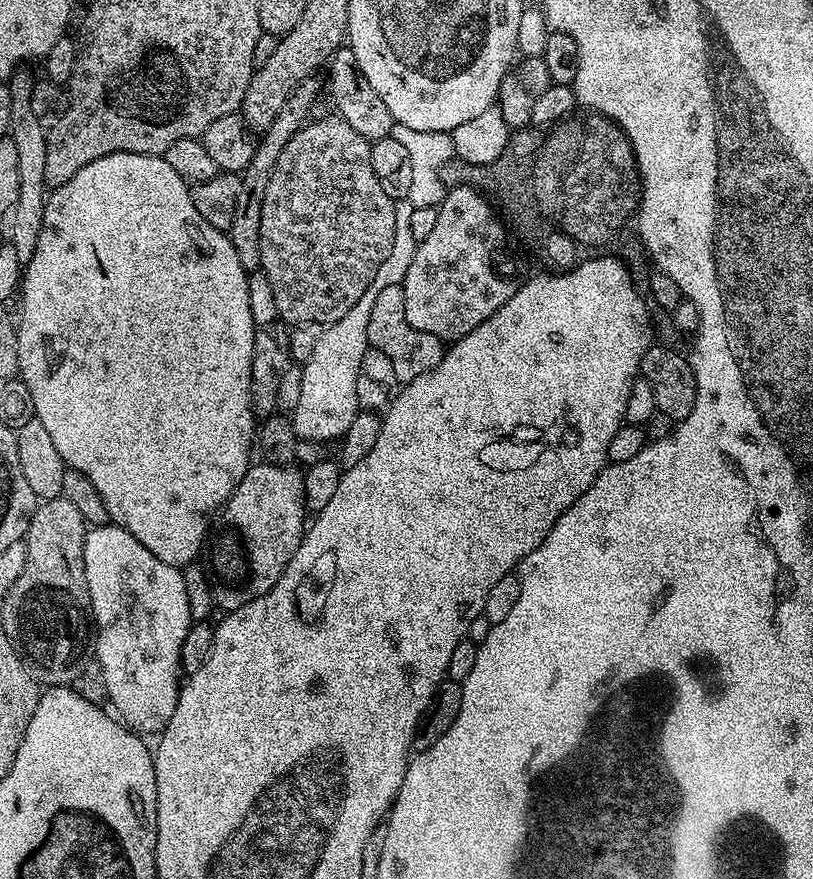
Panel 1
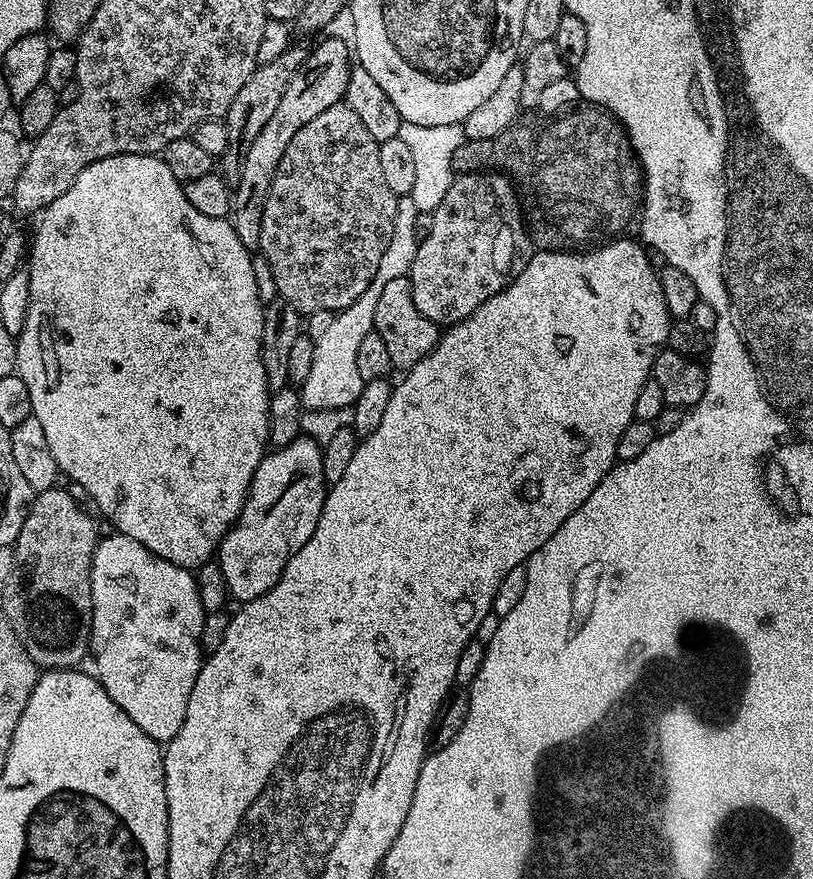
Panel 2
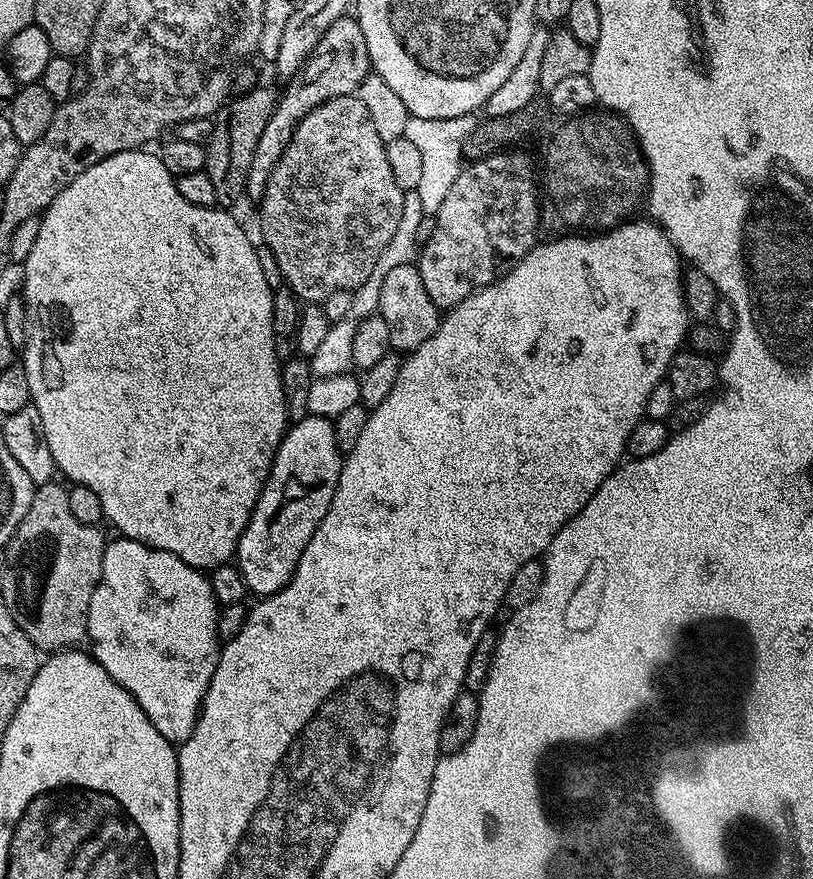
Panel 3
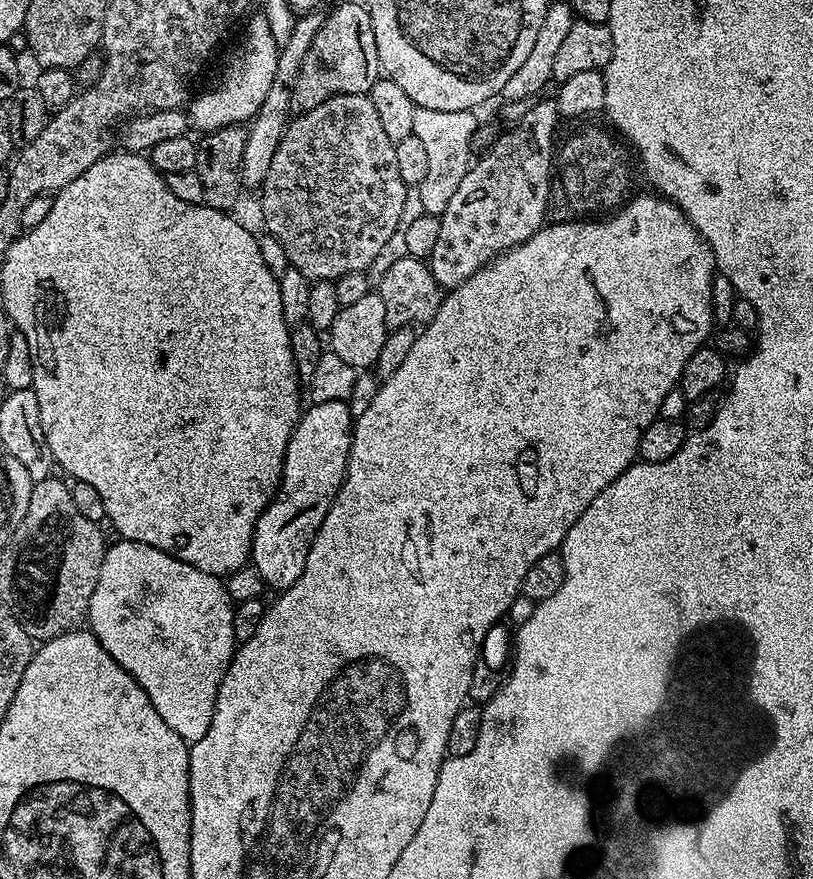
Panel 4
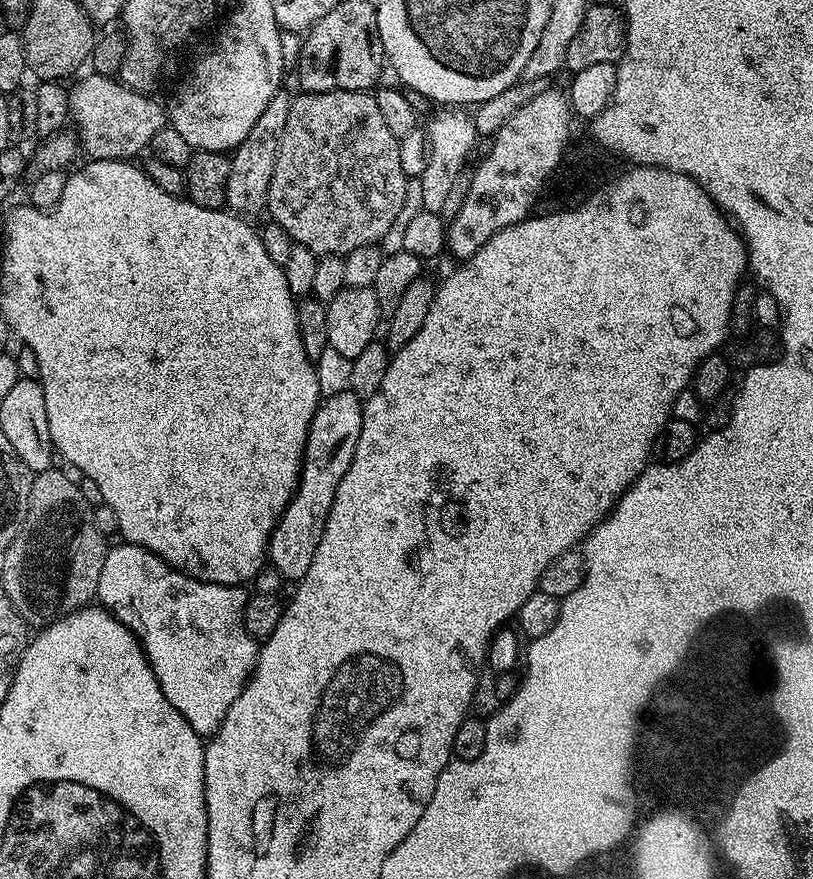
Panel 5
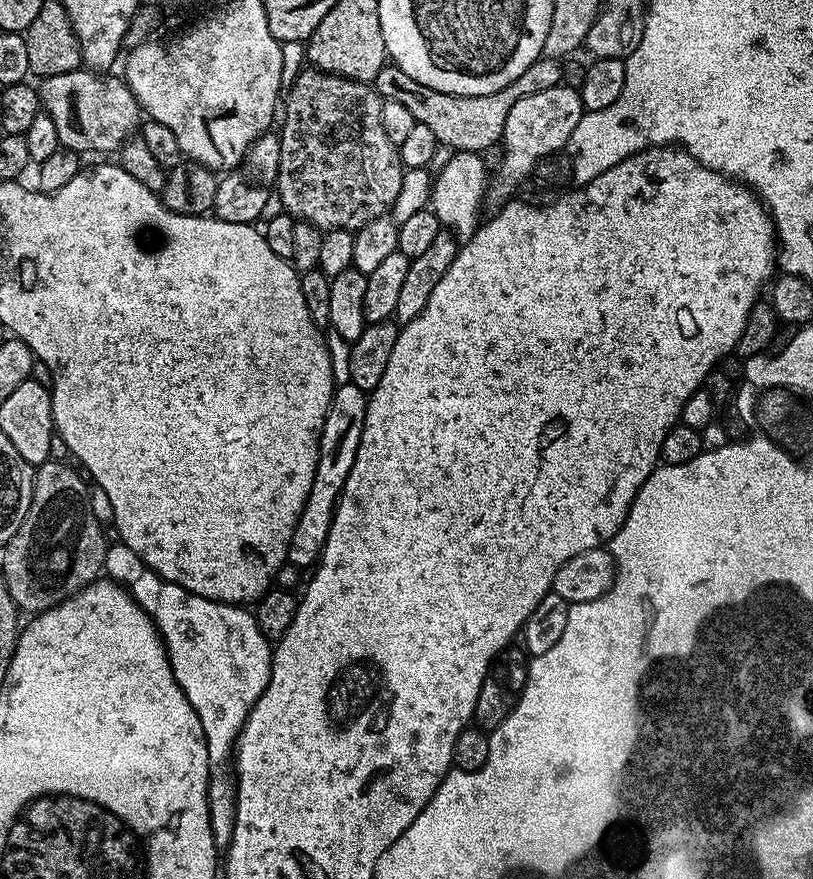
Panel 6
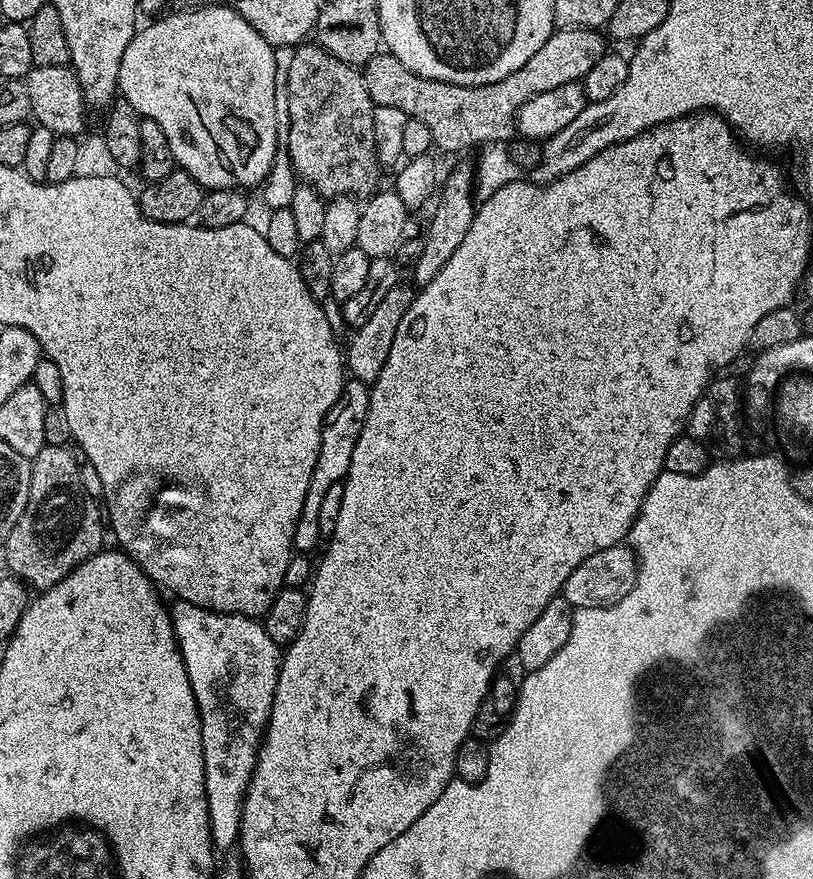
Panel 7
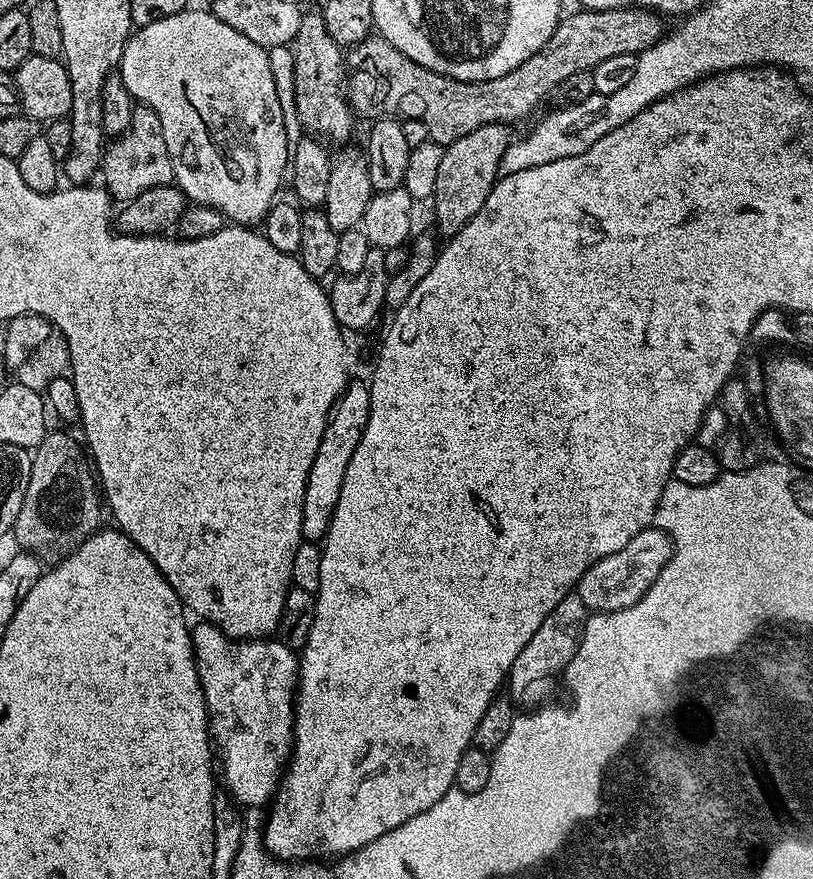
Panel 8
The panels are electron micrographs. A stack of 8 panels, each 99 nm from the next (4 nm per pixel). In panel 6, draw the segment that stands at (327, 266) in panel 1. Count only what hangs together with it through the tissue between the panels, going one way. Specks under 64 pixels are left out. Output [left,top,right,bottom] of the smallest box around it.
[274,66,406,233]

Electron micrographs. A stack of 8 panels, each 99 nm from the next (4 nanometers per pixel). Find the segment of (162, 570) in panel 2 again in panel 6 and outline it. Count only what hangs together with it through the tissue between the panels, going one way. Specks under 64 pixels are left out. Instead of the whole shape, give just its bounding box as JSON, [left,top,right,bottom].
[104,542,273,763]

